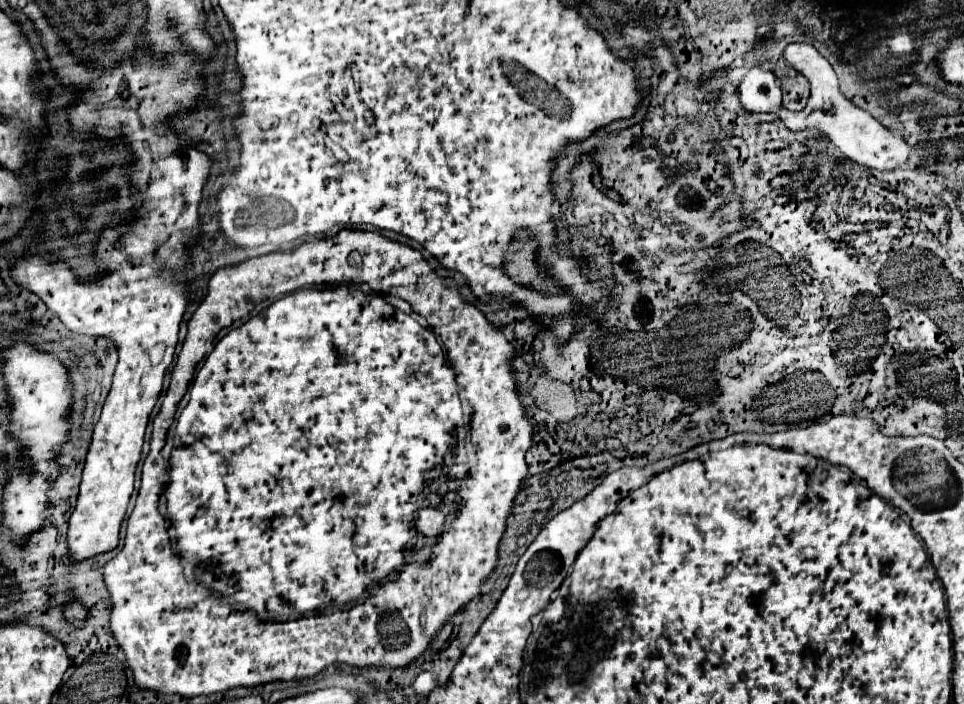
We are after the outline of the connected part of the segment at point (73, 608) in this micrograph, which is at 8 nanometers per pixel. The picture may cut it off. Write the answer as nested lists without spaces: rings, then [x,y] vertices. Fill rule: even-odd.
[[[77,602],[65,608],[65,618],[67,618],[69,622],[85,620],[85,616],[87,616],[87,608],[85,608],[85,606],[81,606],[81,604],[77,604]]]

